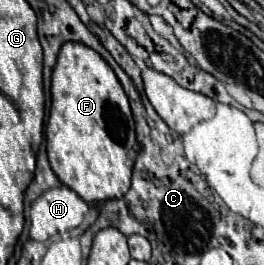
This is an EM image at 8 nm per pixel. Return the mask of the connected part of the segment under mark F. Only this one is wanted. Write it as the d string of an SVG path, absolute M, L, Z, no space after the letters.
M67 41L59 49L51 75L51 109L45 127L45 139L51 169L61 179L61 183L69 185L85 201L99 203L107 199L119 199L129 191L131 171L139 151L129 99L109 63L85 43Z

